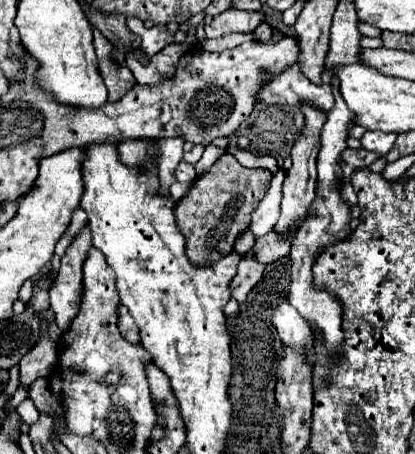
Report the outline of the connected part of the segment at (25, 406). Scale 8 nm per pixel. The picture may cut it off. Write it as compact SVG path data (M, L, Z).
M30 397L22 401L16 408L16 411L20 415L22 423L31 425L34 424L39 418L39 412L36 407L34 407L34 403Z

